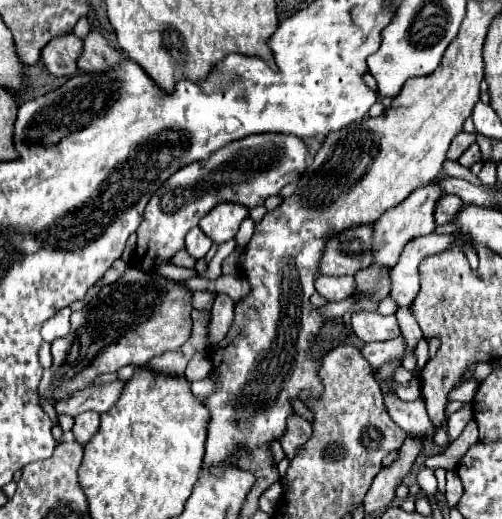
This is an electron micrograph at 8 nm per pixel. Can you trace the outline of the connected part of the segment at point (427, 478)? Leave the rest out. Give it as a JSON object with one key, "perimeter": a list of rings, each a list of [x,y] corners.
{"perimeter":[[[422,468],[418,472],[418,486],[430,496],[436,494],[436,478],[434,478],[434,472],[430,468]]]}

